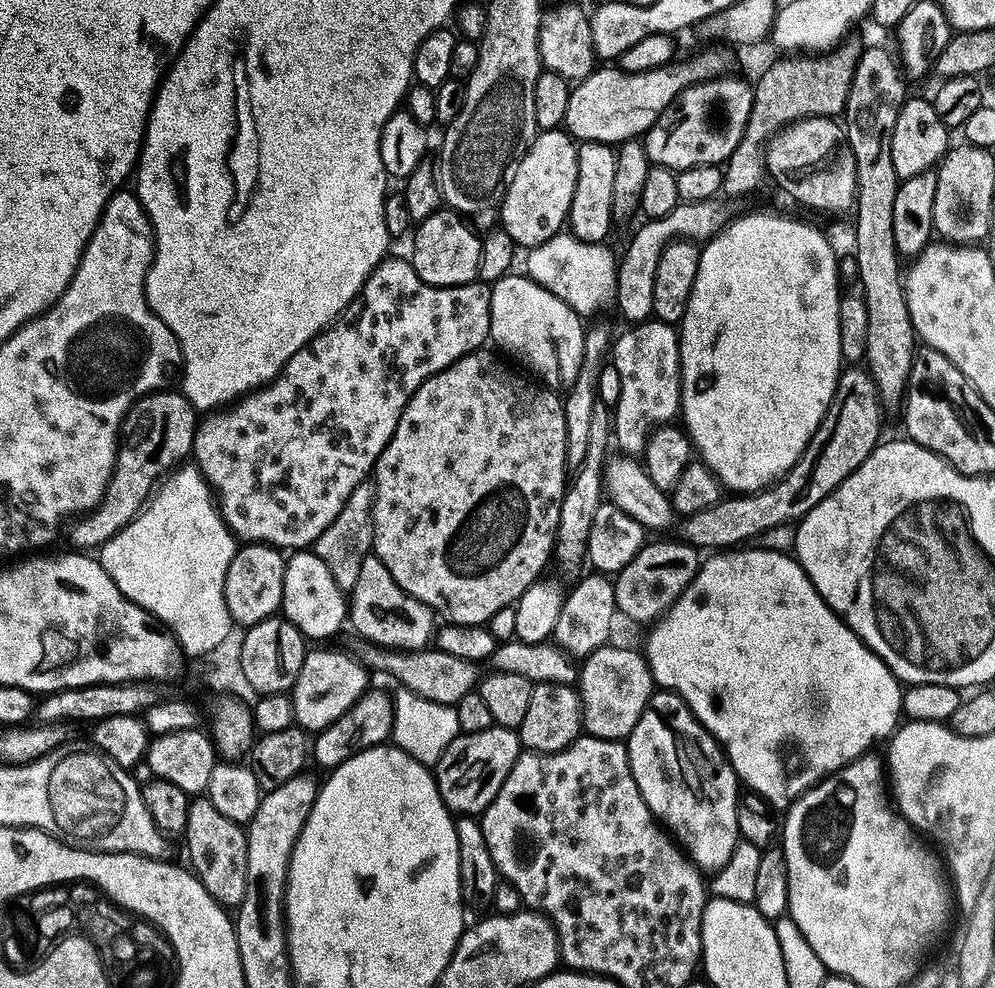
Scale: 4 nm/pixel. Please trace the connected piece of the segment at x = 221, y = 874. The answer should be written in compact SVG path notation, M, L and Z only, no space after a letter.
M196 798L192 800L190 806L190 818L188 819L188 856L192 859L190 863L191 871L202 882L204 889L212 895L221 906L228 910L239 909L240 903L246 898L246 862L248 861L248 833L243 827L230 818L218 814L214 802L206 798Z

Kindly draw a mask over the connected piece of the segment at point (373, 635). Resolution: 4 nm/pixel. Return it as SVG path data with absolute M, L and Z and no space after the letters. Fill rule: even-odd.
M374 554L362 562L362 574L358 586L350 593L350 628L361 637L361 641L377 644L393 652L422 652L433 643L438 631L437 617L432 609L415 600L386 570L384 563Z

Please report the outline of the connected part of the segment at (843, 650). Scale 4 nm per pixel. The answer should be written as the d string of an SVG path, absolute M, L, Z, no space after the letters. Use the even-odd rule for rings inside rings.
M728 552L725 556L714 557L713 560L705 559L700 573L696 575L696 581L649 631L653 632L648 636L648 652L646 651L653 681L661 689L673 691L686 702L699 724L719 742L741 781L747 787L749 784L761 801L767 802L773 809L781 810L791 808L821 780L828 779L848 764L859 760L871 749L868 748L871 744L883 745L901 723L905 694L905 689L895 674L853 634L852 629L821 598L810 577L804 573L804 567L800 565L799 560L788 556L783 556L780 552L744 552L741 556L736 552Z

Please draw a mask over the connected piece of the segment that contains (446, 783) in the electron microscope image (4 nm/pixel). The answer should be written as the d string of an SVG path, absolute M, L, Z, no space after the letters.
M487 727L481 732L465 731L454 742L450 742L450 750L442 754L434 769L442 802L449 812L460 818L483 817L484 811L496 802L498 794L502 794L502 786L506 786L522 755L517 729Z

